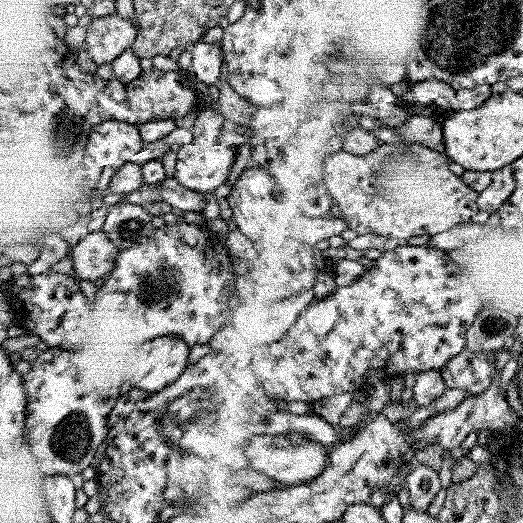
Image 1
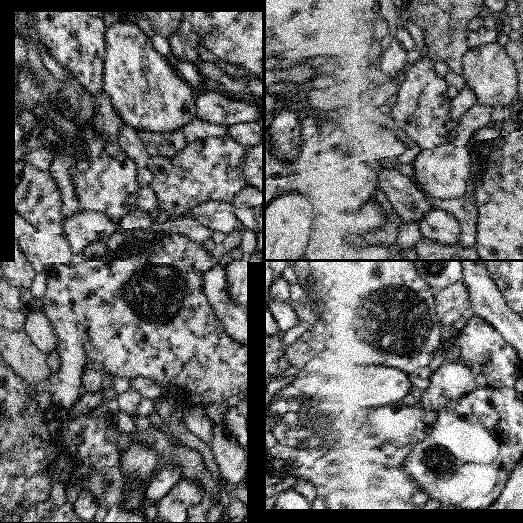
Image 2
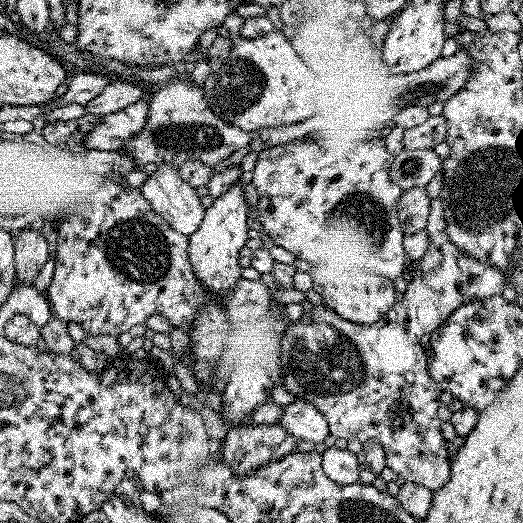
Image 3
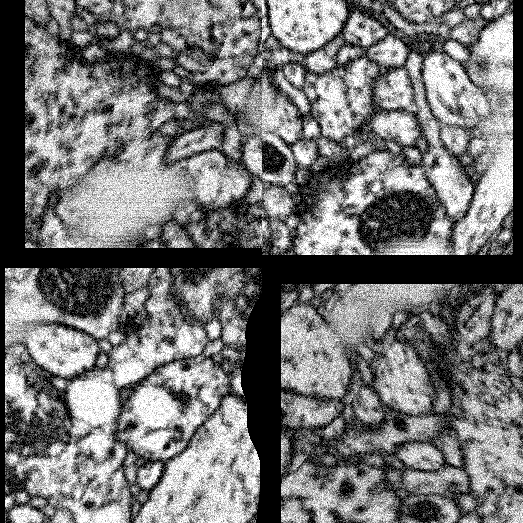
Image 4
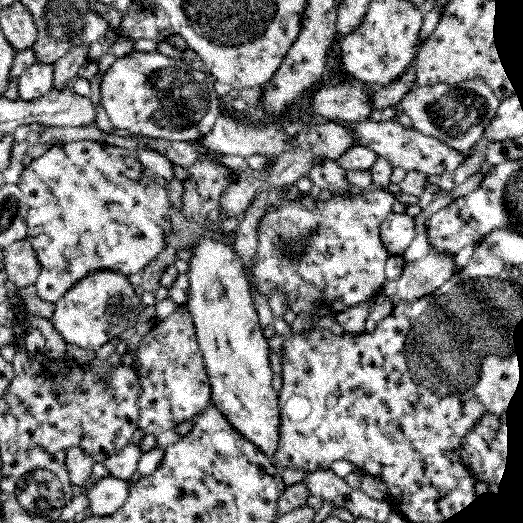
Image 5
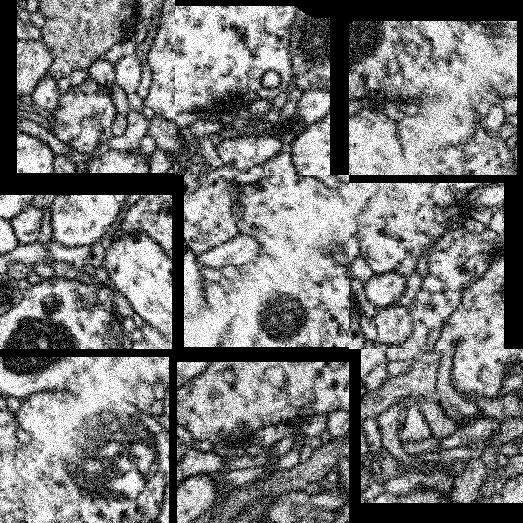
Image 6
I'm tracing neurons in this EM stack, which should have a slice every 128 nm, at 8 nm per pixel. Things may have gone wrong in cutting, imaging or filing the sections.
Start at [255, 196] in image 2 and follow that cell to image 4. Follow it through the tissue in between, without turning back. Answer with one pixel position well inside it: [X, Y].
[403, 128]

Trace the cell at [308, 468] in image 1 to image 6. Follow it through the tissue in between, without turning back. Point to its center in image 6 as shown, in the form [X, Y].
[194, 496]

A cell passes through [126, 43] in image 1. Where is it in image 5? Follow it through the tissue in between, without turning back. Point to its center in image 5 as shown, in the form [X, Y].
[15, 20]

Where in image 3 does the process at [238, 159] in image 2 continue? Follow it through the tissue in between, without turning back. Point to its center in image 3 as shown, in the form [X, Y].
[64, 136]

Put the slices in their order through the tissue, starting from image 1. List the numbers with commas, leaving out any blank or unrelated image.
1, 6, 2, 4, 3, 5

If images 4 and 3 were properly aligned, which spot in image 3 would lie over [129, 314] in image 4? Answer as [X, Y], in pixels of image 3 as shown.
[417, 247]

